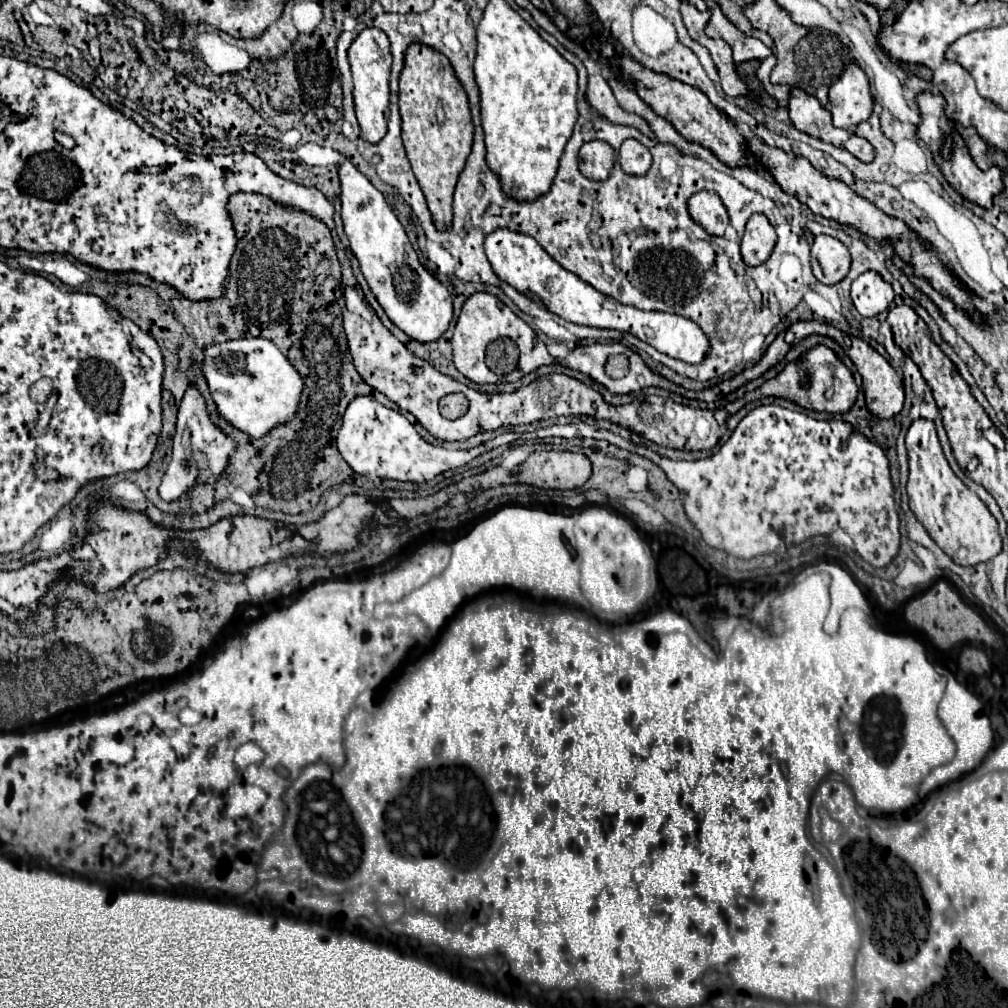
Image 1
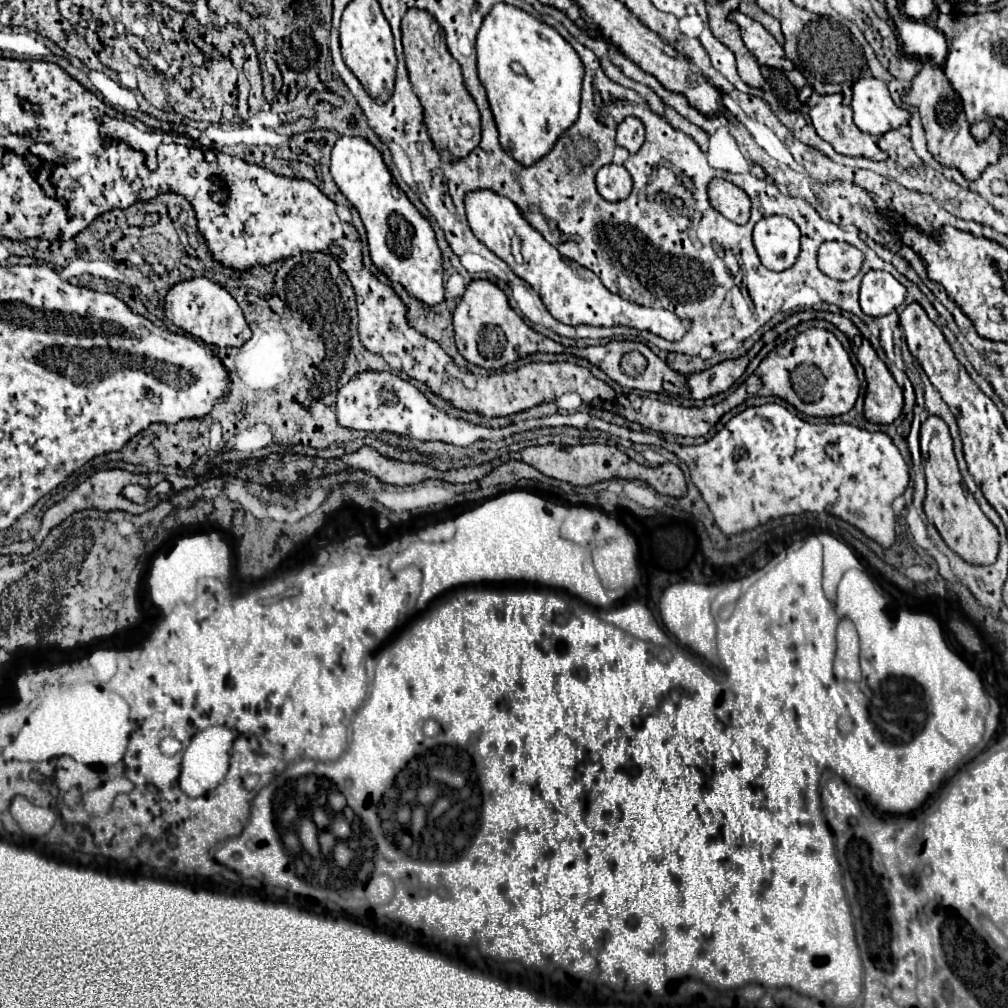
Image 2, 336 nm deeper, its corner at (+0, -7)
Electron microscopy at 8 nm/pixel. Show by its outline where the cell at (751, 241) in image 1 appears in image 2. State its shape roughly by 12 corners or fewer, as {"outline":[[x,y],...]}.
{"outline":[[786,216],[754,226],[768,270],[788,270],[800,254],[800,228]]}

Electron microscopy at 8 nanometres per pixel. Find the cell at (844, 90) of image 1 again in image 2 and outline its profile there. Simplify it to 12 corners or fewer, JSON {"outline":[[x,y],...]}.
{"outline":[[866,76],[854,88],[854,124],[882,136],[910,120],[886,82]]}

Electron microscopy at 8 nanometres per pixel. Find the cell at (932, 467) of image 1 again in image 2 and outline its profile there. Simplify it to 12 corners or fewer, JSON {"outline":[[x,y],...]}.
{"outline":[[944,420],[920,428],[924,512],[968,564],[992,564],[998,530],[964,486]]}

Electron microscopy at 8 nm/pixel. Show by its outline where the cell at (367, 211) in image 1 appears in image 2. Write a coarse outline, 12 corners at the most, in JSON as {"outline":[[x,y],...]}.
{"outline":[[340,136],[330,174],[370,256],[428,306],[444,302],[434,228],[392,196],[380,150]]}

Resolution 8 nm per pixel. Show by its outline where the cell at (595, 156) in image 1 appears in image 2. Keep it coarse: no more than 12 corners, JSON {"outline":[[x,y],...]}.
{"outline":[[624,166],[598,170],[596,186],[604,200],[620,202],[632,192]]}

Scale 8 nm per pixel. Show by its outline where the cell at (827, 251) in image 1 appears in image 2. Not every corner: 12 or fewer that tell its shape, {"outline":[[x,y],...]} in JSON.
{"outline":[[824,242],[818,268],[836,280],[854,278],[864,254],[846,242]]}

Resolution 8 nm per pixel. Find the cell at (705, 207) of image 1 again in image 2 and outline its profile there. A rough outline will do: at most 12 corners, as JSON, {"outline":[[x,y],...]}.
{"outline":[[724,178],[708,186],[710,204],[736,224],[750,218],[748,194]]}

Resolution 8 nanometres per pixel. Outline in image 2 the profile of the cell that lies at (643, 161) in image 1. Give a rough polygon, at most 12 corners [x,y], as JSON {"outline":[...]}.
{"outline":[[628,116],[616,130],[616,144],[630,154],[644,144],[644,124]]}

